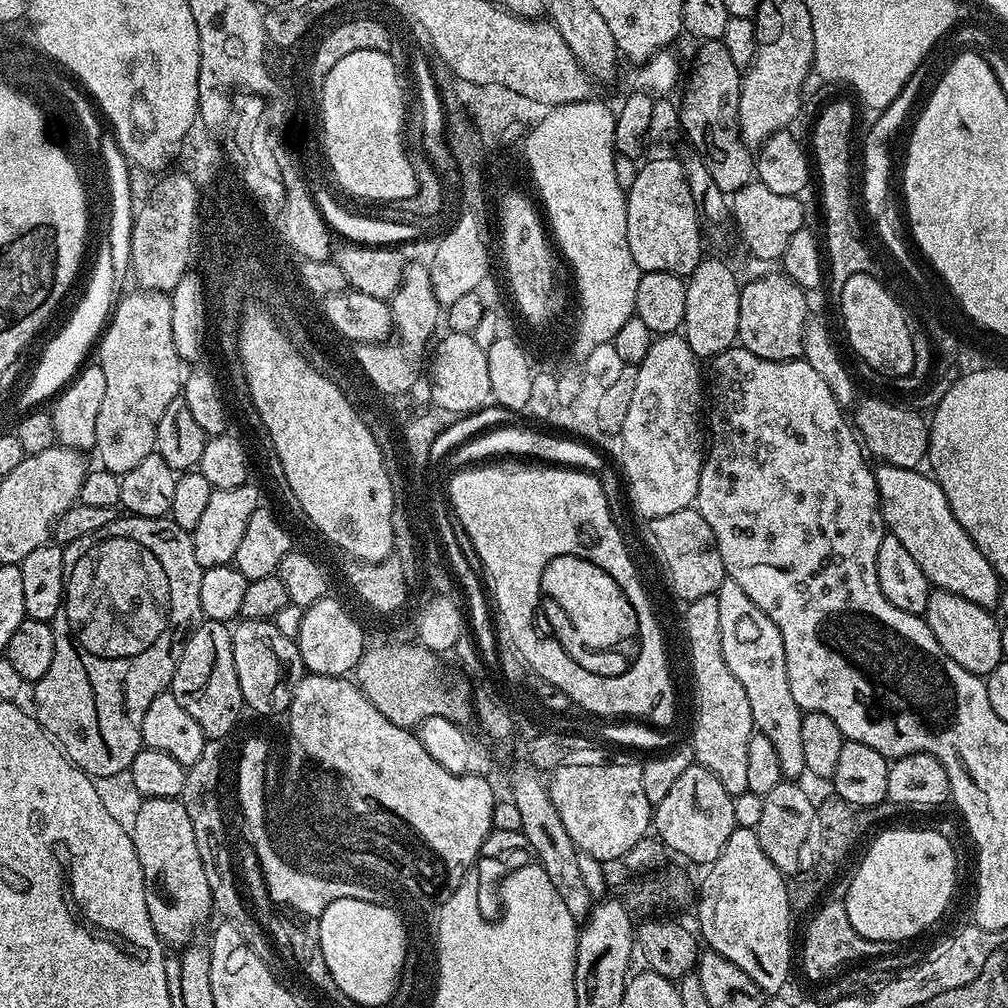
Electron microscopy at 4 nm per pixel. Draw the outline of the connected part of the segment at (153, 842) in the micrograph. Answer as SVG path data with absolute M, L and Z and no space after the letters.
M150 798L141 799L139 803L140 809L137 810L132 824L130 823L130 831L144 875L148 917L161 941L168 946L173 944L176 950L180 950L197 939L196 931L199 930L200 924L207 922L208 915L213 915L210 882L206 882L206 870L202 870L198 842L194 842L194 826L190 822L190 814L186 814L184 801L179 798Z

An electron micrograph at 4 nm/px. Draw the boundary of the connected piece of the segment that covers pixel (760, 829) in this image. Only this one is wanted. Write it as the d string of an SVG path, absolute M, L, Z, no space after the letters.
M782 782L765 794L762 798L762 818L755 827L758 846L762 846L766 858L770 858L770 862L774 862L786 878L800 878L811 873L816 857L818 804L808 797L806 789L796 784L799 783Z

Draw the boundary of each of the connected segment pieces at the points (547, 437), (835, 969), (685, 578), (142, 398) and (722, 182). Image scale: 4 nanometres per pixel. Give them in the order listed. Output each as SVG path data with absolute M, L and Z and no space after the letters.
M511 424L493 428L471 438L471 440L449 453L444 459L444 464L450 470L459 470L479 463L515 458L518 460L533 460L552 466L570 467L581 471L598 472L598 469L601 468L602 458L594 449L589 447L591 446L589 443L570 436L552 432L546 434L518 425Z
M837 898L837 900L830 901L829 904L823 904L821 903L811 913L812 921L809 922L808 929L804 932L804 945L801 948L799 945L798 948L798 964L799 967L800 964L804 967L806 979L824 982L853 962L867 962L884 956L883 952L890 948L889 941L871 940L858 934L858 930L854 930L854 926L850 926L850 914L846 914L843 899Z
M695 507L674 510L674 514L662 514L662 518L647 521L646 527L648 529L644 532L644 540L648 543L653 558L660 563L660 568L664 571L664 576L668 579L673 594L681 602L713 595L722 586L726 573L722 566L722 554L718 554L714 530L710 530L710 526L706 526L706 518L702 518L702 514L696 511Z
M135 290L124 294L116 300L110 319L98 341L100 357L98 363L102 375L106 378L106 394L102 397L102 407L98 409L98 426L94 426L99 467L114 473L118 477L126 475L142 458L146 458L156 450L158 421L170 406L181 395L185 373L180 372L182 361L178 350L174 350L174 329L170 323L172 309L171 295L163 292Z
M706 40L698 47L694 60L696 66L692 70L692 78L682 96L678 109L680 125L684 136L690 140L693 151L699 153L706 164L706 168L713 175L714 182L725 195L731 196L742 186L746 186L755 177L755 157L743 140L740 139L740 123L738 122L738 98L740 97L741 69L737 67L730 52L721 40Z

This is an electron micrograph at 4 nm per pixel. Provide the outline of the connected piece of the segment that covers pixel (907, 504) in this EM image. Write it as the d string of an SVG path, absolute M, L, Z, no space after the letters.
M881 463L875 469L876 489L880 495L880 513L884 515L884 527L906 551L918 562L922 574L926 574L933 589L958 594L974 602L974 606L995 609L1000 602L1002 581L990 566L986 554L974 546L970 534L962 530L942 486L931 475L914 468L899 468L893 464Z

